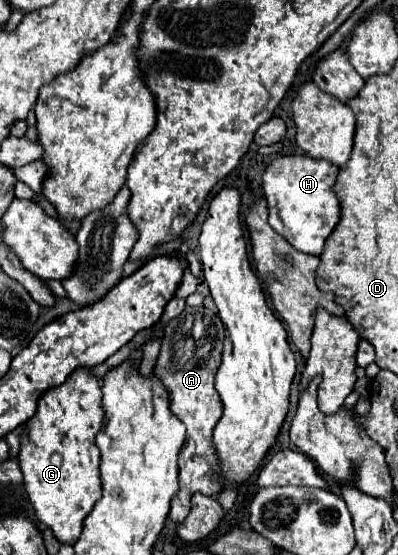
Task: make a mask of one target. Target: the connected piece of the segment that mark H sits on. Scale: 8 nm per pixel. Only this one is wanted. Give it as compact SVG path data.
M307 155L277 157L263 173L263 193L265 197L275 197L279 219L291 233L291 245L297 251L309 255L321 255L325 241L340 219L339 200L333 187L339 175L339 167L327 163L325 159L311 159Z

